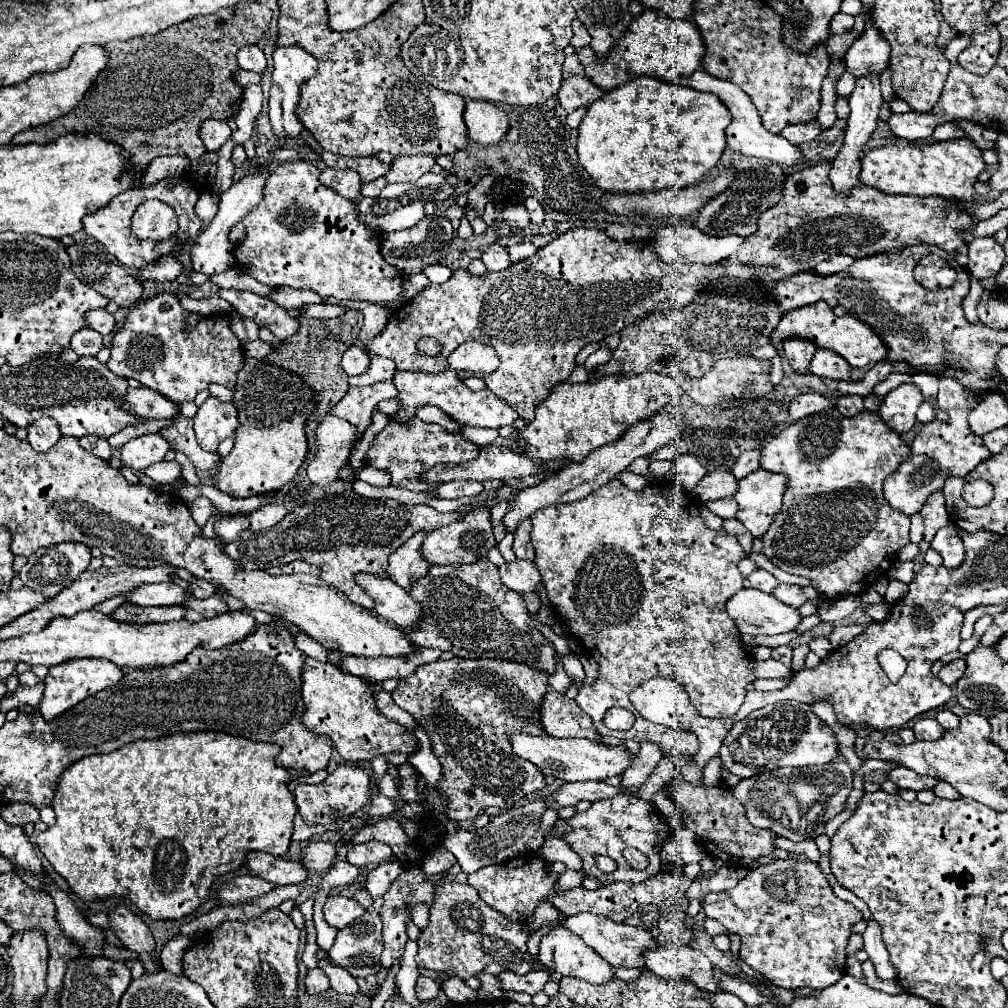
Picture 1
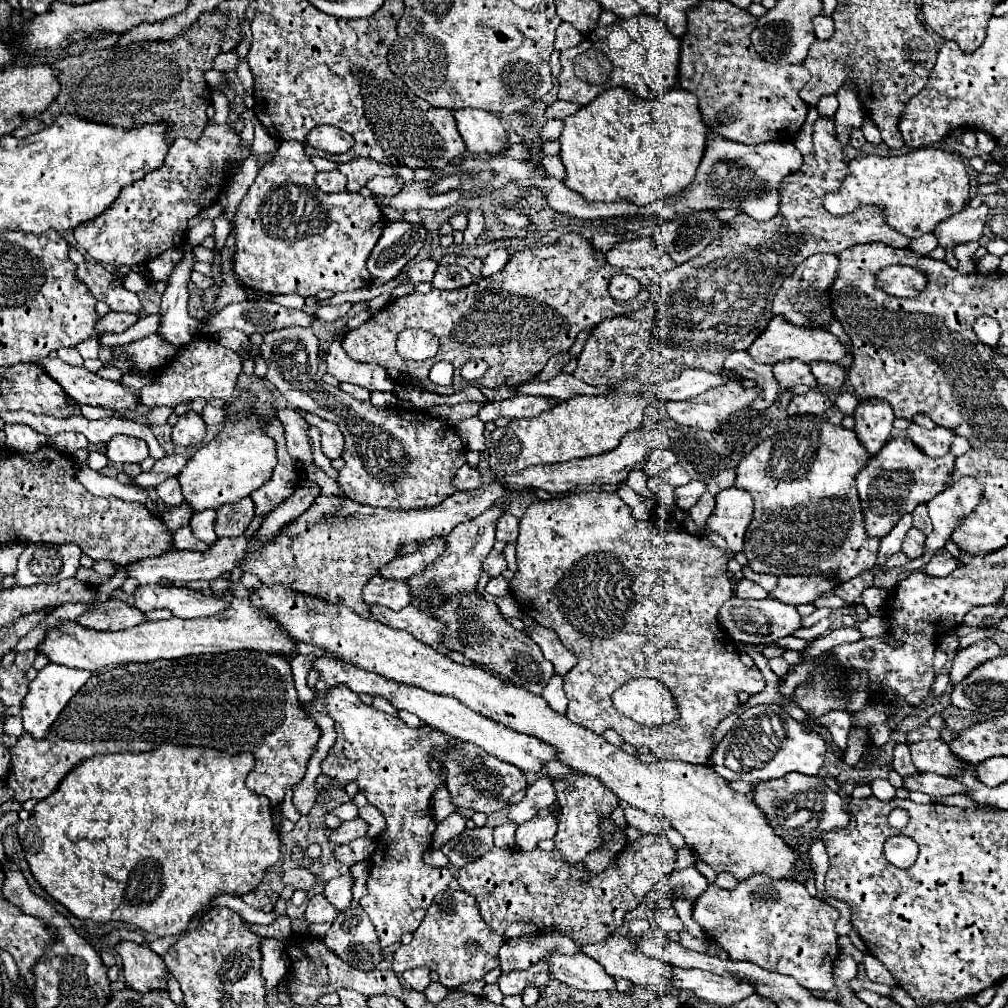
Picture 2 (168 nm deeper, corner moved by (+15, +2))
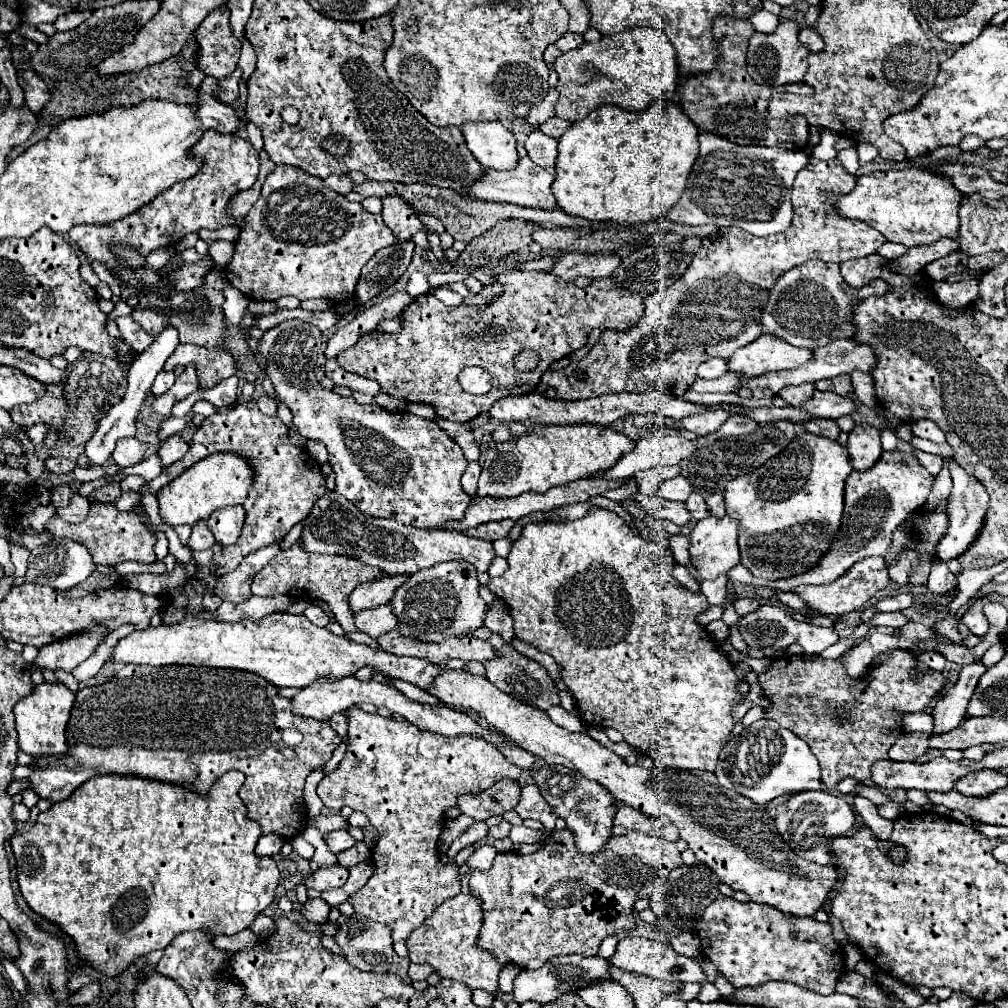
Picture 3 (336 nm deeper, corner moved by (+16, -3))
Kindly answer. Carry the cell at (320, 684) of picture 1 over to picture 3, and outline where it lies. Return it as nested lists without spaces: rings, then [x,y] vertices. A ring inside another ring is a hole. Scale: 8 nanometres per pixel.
[[[356,705],[348,707],[344,715],[346,715],[346,719],[348,719],[348,747],[346,747],[344,759],[338,763],[338,767],[336,767],[334,771],[330,771],[328,775],[324,775],[324,779],[318,783],[318,797],[322,799],[322,803],[324,803],[328,809],[334,809],[334,811],[340,811],[344,805],[352,807],[354,811],[362,811],[362,813],[370,819],[370,825],[378,831],[378,841],[376,841],[376,845],[374,845],[374,849],[372,849],[374,873],[372,873],[372,877],[368,879],[368,883],[366,883],[362,889],[358,889],[348,901],[354,905],[354,911],[356,911],[356,913],[360,913],[360,915],[364,915],[364,917],[368,917],[368,919],[372,919],[372,921],[378,921],[378,923],[388,925],[388,927],[392,929],[392,939],[394,939],[394,941],[406,941],[408,935],[410,935],[414,929],[418,929],[418,927],[424,923],[424,919],[430,917],[430,915],[436,911],[436,907],[438,907],[440,903],[444,903],[444,901],[450,899],[450,897],[456,897],[461,891],[460,873],[457,865],[453,864],[452,867],[451,865],[440,863],[440,859],[438,859],[438,847],[436,847],[436,843],[438,843],[438,835],[440,835],[440,831],[442,831],[442,827],[444,827],[444,809],[456,805],[456,797],[462,795],[462,793],[478,793],[478,791],[484,791],[486,787],[490,787],[492,783],[496,783],[496,781],[502,779],[502,777],[520,779],[520,773],[522,773],[522,771],[520,771],[518,765],[512,765],[496,747],[484,743],[484,739],[476,739],[476,737],[468,737],[468,735],[456,737],[456,739],[444,739],[442,735],[432,735],[430,731],[420,731],[418,727],[410,725],[408,721],[398,723],[398,721],[394,721],[394,719],[380,717],[378,713],[364,713],[364,711],[362,711],[360,707],[356,707]]]

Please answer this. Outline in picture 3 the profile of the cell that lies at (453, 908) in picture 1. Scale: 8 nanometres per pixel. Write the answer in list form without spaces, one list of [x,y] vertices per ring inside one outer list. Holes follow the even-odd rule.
[[[460,893],[442,903],[412,935],[408,937],[408,961],[430,965],[438,977],[466,983],[470,989],[484,989],[494,993],[498,987],[500,963],[498,959],[478,945],[478,933],[482,927],[482,909],[476,897]]]

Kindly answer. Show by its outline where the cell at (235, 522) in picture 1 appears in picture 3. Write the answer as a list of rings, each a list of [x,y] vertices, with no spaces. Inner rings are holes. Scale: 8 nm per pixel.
[[[204,519],[192,525],[192,535],[190,535],[190,539],[188,539],[188,545],[190,545],[192,549],[198,549],[198,551],[210,549],[214,543],[216,543],[216,541],[214,541],[214,535],[210,533],[210,529],[208,529],[208,525],[206,525]]]

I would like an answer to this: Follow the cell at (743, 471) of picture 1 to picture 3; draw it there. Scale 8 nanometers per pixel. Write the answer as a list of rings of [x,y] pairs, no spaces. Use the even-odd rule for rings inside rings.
[[[714,493],[712,497],[706,499],[708,509],[714,517],[724,517],[726,515],[726,505],[724,505],[724,495],[722,493]]]

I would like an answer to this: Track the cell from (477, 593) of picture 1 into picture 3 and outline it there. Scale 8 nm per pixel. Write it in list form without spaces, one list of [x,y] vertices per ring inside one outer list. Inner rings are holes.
[[[488,627],[472,629],[472,631],[470,631],[470,637],[478,637],[478,639],[488,641],[488,643],[492,645],[496,657],[484,661],[484,669],[486,669],[488,681],[494,683],[500,691],[504,691],[504,693],[508,693],[508,695],[512,695],[512,697],[516,697],[516,699],[532,705],[532,707],[544,709],[544,711],[546,711],[548,707],[552,707],[552,705],[560,705],[558,689],[554,689],[554,683],[552,683],[548,671],[546,671],[540,663],[536,663],[536,661],[524,657],[522,653],[518,653],[508,641],[502,639],[502,635],[490,631]]]

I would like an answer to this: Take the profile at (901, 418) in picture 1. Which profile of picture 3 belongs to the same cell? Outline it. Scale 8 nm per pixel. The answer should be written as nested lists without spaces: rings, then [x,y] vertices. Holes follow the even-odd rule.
[[[856,425],[850,431],[850,439],[846,445],[852,465],[856,471],[870,469],[882,455],[882,443],[880,443],[880,431],[870,425]]]

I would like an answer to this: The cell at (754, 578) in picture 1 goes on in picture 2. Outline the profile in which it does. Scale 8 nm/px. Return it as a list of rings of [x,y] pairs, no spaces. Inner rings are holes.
[[[743,578],[743,580],[739,582],[739,586],[737,586],[737,596],[739,596],[739,598],[755,598],[755,600],[761,600],[761,598],[767,598],[769,592],[763,590],[761,586],[757,586],[755,582]]]

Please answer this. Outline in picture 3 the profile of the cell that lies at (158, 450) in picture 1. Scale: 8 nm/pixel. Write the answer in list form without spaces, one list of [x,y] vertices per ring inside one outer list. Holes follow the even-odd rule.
[[[128,437],[116,443],[112,459],[120,467],[130,467],[130,465],[140,463],[144,459],[144,453],[146,453],[146,447],[136,437]]]

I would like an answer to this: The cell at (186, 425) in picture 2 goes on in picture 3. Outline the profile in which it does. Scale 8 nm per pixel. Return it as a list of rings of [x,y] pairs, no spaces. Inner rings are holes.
[[[172,435],[162,443],[158,455],[162,459],[162,465],[172,465],[180,461],[186,455],[186,451],[188,451],[188,441],[182,435]]]

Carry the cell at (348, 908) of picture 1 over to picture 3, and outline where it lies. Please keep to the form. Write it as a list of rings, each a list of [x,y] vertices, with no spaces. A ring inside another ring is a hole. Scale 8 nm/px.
[[[308,899],[306,903],[304,903],[304,907],[302,907],[302,915],[304,915],[304,919],[308,919],[308,921],[314,921],[314,923],[320,923],[320,925],[324,925],[326,921],[328,921],[328,913],[330,913],[330,907],[328,907],[328,903],[324,901],[324,899]]]

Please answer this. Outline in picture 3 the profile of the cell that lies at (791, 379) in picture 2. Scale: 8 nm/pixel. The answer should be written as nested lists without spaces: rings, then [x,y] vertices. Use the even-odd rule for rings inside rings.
[[[806,383],[806,385],[788,385],[784,387],[778,397],[782,397],[784,401],[788,401],[790,405],[798,407],[800,403],[808,401],[812,397],[812,391],[814,391],[814,385],[812,383]]]

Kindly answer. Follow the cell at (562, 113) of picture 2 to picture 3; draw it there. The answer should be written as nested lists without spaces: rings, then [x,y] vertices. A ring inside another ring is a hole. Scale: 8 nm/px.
[[[552,117],[552,119],[548,119],[546,123],[540,125],[540,131],[544,131],[544,133],[550,135],[550,137],[560,137],[568,127],[570,127],[570,121],[564,121],[564,119]]]

